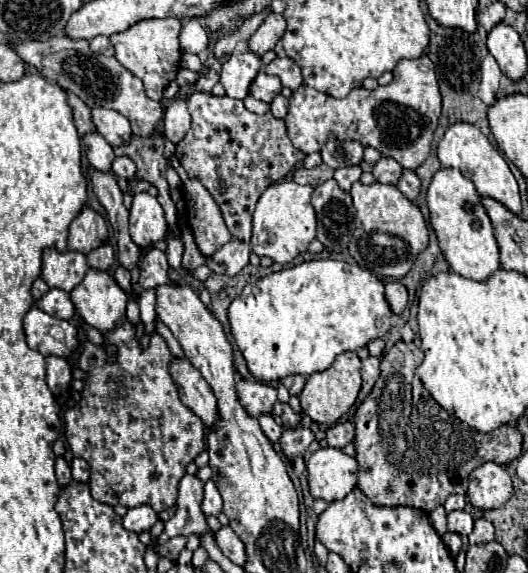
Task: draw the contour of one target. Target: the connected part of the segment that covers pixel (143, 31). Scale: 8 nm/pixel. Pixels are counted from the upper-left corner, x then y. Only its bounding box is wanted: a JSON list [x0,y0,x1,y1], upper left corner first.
[111,17,181,101]

